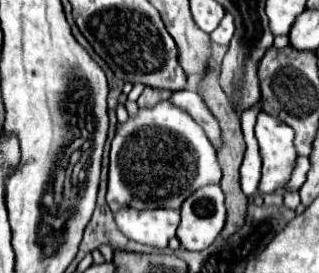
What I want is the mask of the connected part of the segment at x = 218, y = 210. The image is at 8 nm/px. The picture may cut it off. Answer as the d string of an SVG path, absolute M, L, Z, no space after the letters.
M205 185L185 199L177 239L187 251L207 249L225 225L223 191L219 185Z

